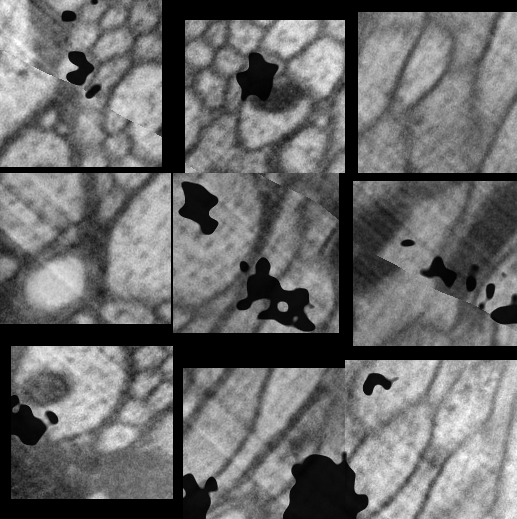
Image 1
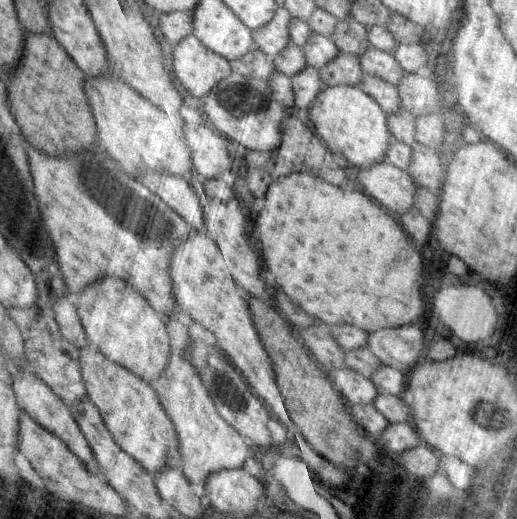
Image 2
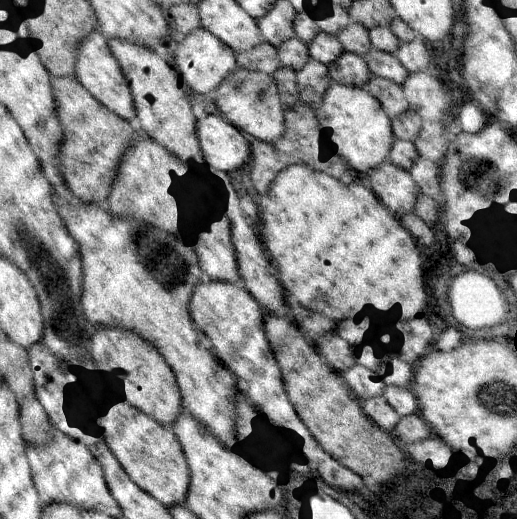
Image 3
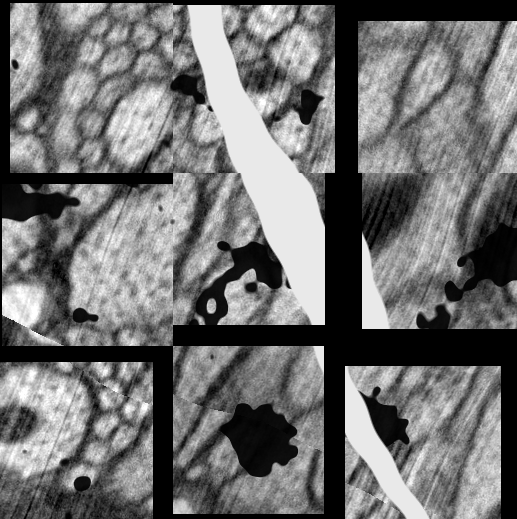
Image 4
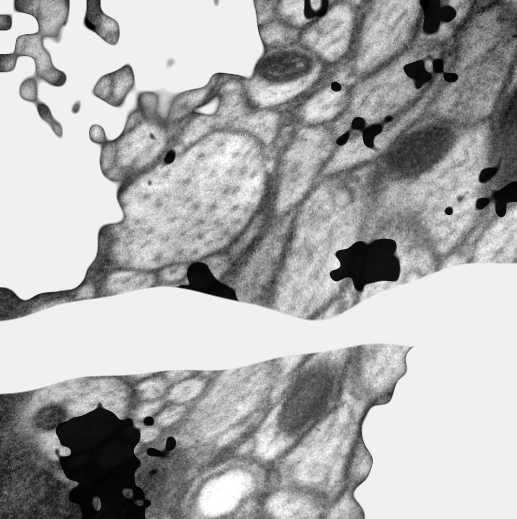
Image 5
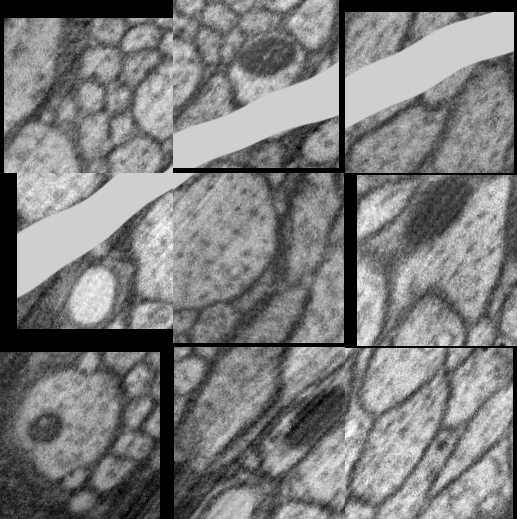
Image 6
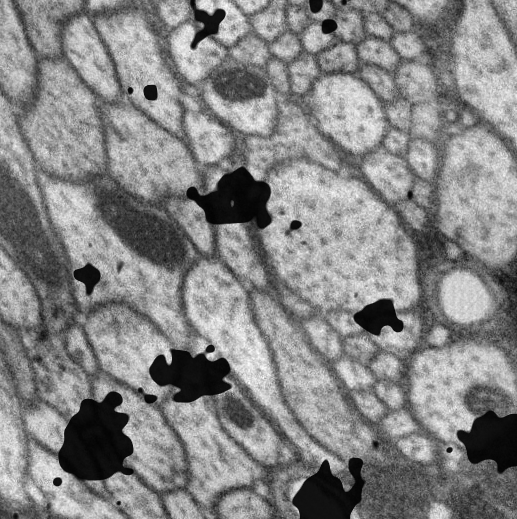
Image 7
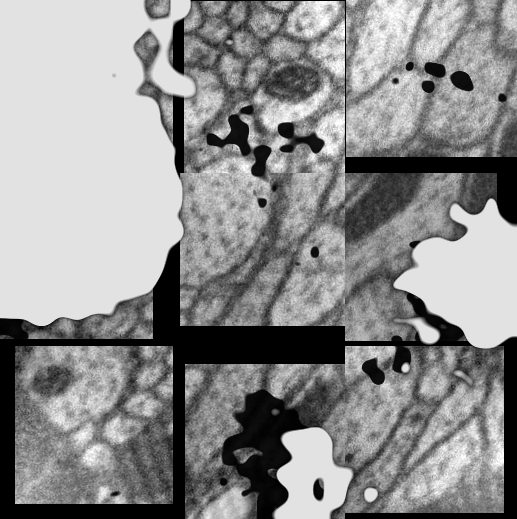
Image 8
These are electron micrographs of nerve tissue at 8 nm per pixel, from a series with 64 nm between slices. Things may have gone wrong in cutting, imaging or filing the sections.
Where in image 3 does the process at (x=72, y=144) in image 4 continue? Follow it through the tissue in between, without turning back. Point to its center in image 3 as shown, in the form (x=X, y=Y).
(x=430, y=144)

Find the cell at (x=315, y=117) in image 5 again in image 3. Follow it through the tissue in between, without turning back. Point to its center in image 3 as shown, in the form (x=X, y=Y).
(x=223, y=148)

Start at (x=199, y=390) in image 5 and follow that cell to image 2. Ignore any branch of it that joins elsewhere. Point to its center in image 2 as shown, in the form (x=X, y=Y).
(x=358, y=390)

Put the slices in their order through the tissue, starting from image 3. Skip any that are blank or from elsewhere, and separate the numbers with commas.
3, 4, 1, 7, 2, 8, 6, 5

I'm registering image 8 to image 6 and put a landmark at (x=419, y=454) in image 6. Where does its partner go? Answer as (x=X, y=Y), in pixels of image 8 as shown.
(x=396, y=419)

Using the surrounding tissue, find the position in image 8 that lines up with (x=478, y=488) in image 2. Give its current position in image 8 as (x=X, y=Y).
(x=59, y=457)

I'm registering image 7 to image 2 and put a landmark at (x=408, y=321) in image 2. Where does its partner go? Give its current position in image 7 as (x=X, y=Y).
(x=402, y=305)

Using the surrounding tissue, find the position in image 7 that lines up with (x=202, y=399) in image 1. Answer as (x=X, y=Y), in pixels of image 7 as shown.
(x=335, y=370)

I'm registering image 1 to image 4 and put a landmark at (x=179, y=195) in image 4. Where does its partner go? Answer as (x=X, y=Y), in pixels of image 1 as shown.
(x=240, y=209)

